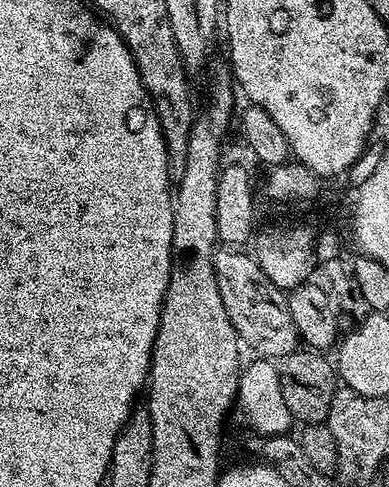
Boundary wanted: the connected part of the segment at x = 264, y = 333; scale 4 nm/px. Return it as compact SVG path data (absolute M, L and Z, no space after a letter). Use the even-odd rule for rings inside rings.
M219 249L215 253L215 272L217 273L217 289L221 293L221 301L225 301L225 313L229 313L229 321L233 329L239 334L240 340L247 343L255 350L254 354L266 357L272 361L283 359L289 353L293 353L301 343L297 329L289 317L289 305L285 291L277 285L270 283L262 272L261 265L256 258L247 255L243 249Z

